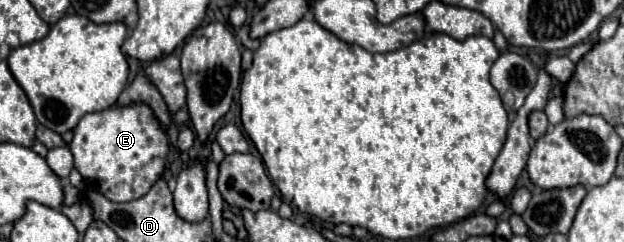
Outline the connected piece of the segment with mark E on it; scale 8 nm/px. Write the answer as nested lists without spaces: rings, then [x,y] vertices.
[[[131,102],[127,106],[111,106],[85,114],[73,130],[69,150],[87,186],[111,202],[129,202],[145,196],[165,172],[169,140],[153,110],[143,102]]]

